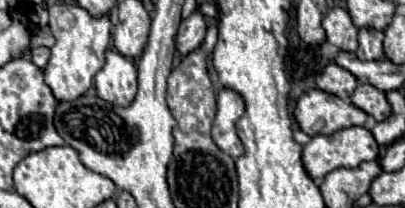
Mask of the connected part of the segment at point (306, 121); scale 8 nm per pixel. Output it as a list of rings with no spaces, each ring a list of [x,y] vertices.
[[[316,88],[304,92],[298,98],[294,106],[294,118],[302,132],[318,136],[318,134],[334,134],[350,126],[362,126],[368,116],[350,102],[344,102],[338,96],[326,94]]]

